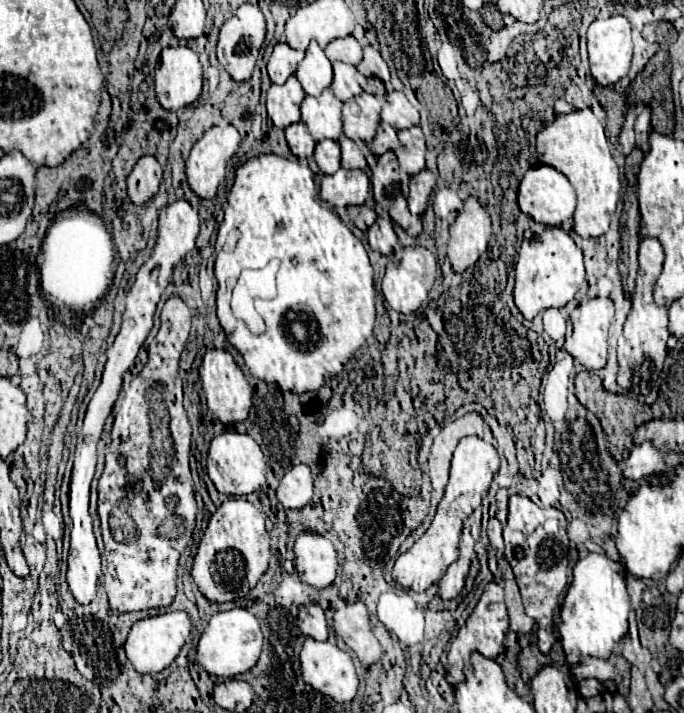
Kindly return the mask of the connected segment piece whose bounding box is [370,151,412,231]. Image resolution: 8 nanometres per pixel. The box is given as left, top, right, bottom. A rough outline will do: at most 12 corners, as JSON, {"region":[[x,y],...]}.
{"region":[[392,151],[372,169],[372,191],[394,223],[410,231],[408,175]]}

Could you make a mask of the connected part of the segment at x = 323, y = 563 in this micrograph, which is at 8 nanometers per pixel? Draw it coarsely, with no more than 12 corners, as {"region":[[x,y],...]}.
{"region":[[306,529],[294,541],[294,565],[304,583],[336,579],[336,549]]}

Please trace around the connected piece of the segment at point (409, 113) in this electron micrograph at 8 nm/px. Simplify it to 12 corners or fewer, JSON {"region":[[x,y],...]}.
{"region":[[400,91],[386,95],[380,117],[396,131],[418,125],[418,111]]}

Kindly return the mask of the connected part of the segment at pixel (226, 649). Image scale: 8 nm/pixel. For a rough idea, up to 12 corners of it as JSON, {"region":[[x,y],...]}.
{"region":[[242,607],[216,613],[196,661],[216,677],[252,669],[258,619]]}

